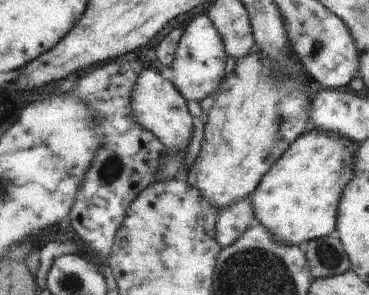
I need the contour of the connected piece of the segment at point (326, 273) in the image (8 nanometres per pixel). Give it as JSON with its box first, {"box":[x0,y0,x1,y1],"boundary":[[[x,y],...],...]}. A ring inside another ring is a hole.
{"box":[298,235,351,279],"boundary":[[[328,235],[298,244],[308,260],[314,279],[330,278],[351,269],[351,262],[338,237]]]}

